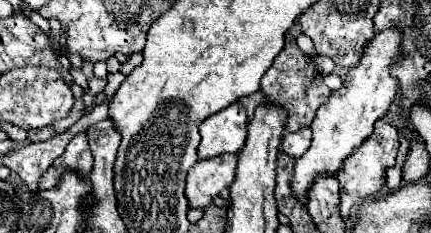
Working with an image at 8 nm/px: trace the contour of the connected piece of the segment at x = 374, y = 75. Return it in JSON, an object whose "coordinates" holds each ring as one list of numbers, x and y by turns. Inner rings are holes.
{"coordinates":[[397,25,387,27,385,31,377,31,375,37,365,45,363,55,359,65,355,65,349,73,345,83,333,91,327,99,325,105,319,107,311,129,313,129,313,141,311,147,301,155,295,163,295,175,291,179,291,189,293,195,301,201,307,203,307,189,313,183,313,179,319,173,337,173,341,169,343,159,351,155,355,147,359,147,373,131,373,123,381,119,395,93,397,93,397,79,391,75,393,63,401,59,401,43,403,43,403,33,399,31]]}

